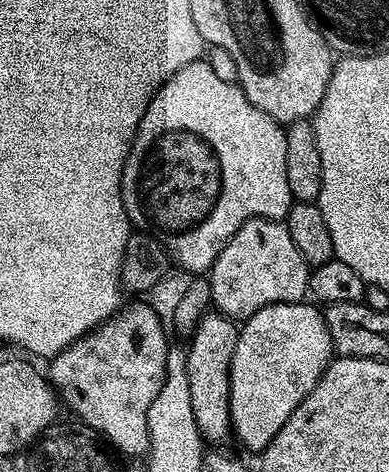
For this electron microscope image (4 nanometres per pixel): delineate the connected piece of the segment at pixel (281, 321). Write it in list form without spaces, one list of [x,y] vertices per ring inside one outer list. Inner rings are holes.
[[[314,303],[270,304],[257,314],[242,321],[239,328],[237,346],[233,350],[231,363],[231,389],[229,390],[229,406],[231,407],[231,426],[236,436],[249,451],[262,453],[263,449],[277,438],[277,430],[285,426],[289,414],[301,406],[301,402],[317,386],[321,374],[330,366],[333,359],[331,335],[322,311]]]

